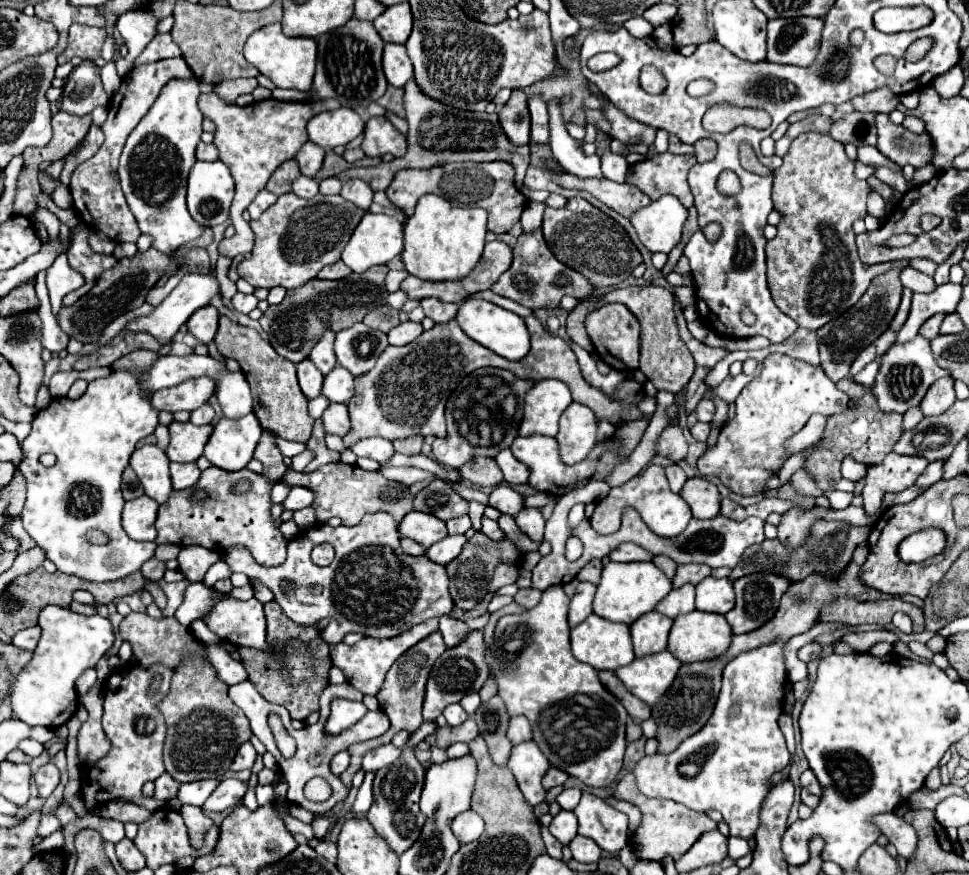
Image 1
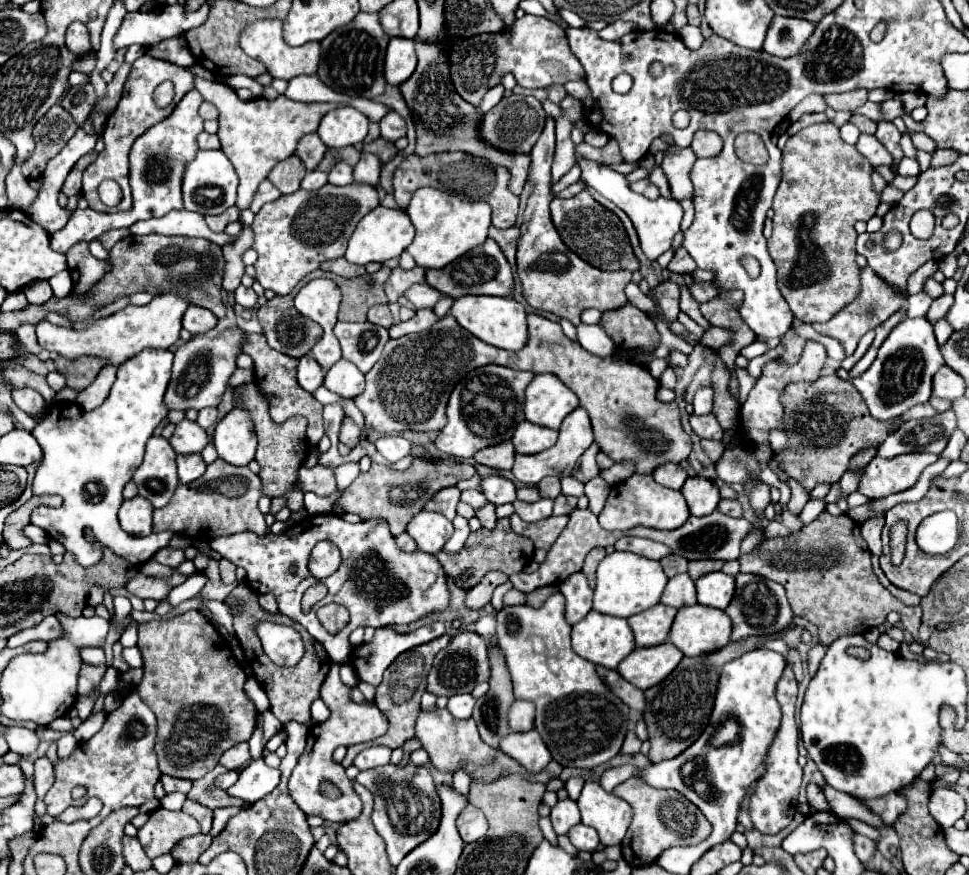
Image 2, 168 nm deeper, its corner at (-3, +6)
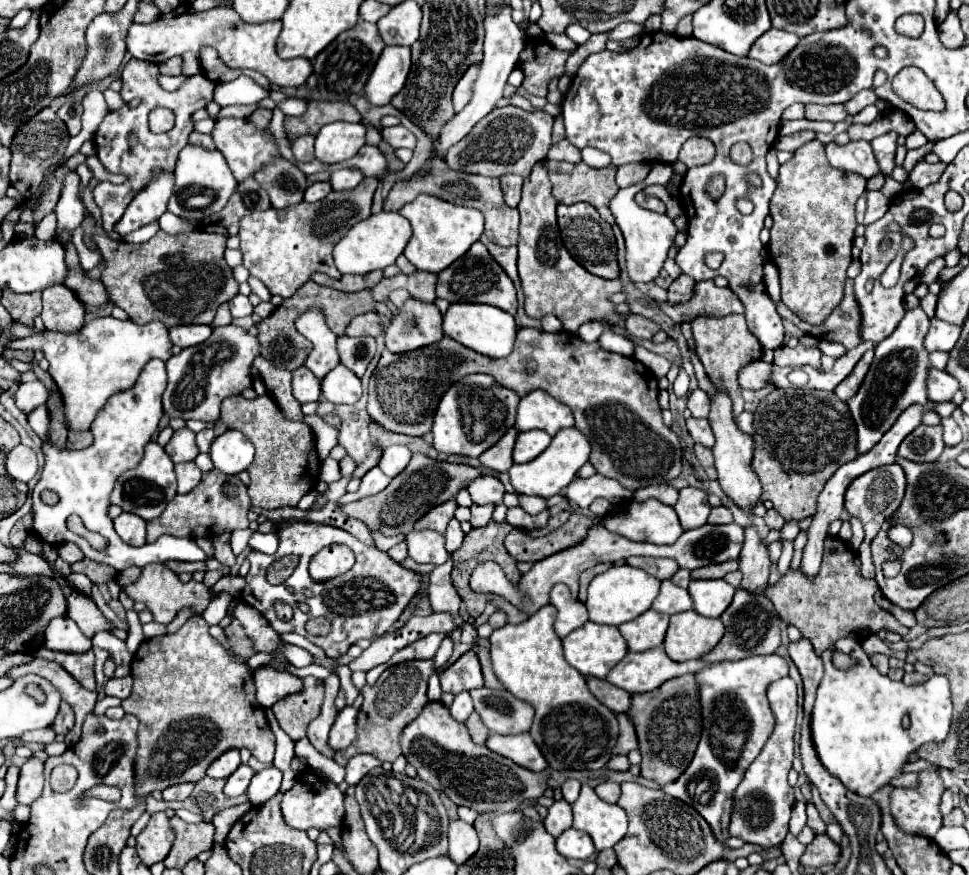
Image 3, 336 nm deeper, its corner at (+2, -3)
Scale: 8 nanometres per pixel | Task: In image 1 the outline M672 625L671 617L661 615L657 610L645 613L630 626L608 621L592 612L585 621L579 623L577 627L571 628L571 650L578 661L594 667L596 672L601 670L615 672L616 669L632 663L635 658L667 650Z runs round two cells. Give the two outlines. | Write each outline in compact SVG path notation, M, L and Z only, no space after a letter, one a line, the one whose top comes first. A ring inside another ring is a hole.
M650 611L630 624L635 658L660 653L667 650L671 617L661 615L659 611Z
M593 612L577 627L571 628L570 643L574 657L578 661L594 667L596 672L601 670L615 672L616 669L629 665L635 659L630 626L608 621Z

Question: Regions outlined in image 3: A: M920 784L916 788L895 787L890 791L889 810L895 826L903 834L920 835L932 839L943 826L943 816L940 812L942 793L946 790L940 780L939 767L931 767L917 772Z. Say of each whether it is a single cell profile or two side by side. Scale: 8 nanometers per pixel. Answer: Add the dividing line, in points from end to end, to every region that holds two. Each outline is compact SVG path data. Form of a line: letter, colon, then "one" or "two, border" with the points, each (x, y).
A: one

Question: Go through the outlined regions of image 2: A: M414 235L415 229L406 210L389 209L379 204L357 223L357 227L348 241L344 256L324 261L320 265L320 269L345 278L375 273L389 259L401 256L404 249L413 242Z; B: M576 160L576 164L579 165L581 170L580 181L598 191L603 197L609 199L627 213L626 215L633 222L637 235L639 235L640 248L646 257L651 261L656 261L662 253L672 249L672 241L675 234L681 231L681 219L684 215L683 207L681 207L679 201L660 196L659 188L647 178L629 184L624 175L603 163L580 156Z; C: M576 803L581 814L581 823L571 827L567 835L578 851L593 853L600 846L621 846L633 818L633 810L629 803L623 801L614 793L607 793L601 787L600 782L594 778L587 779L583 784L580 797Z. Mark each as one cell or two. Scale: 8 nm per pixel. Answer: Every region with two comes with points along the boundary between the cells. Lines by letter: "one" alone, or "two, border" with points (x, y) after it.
A: two, border (344, 255), (354, 264), (366, 264), (372, 261), (381, 264)
B: two, border (630, 184), (629, 187), (634, 192), (638, 192), (646, 198), (654, 199), (659, 196)
C: two, border (581, 822), (590, 826), (596, 832), (600, 845)

